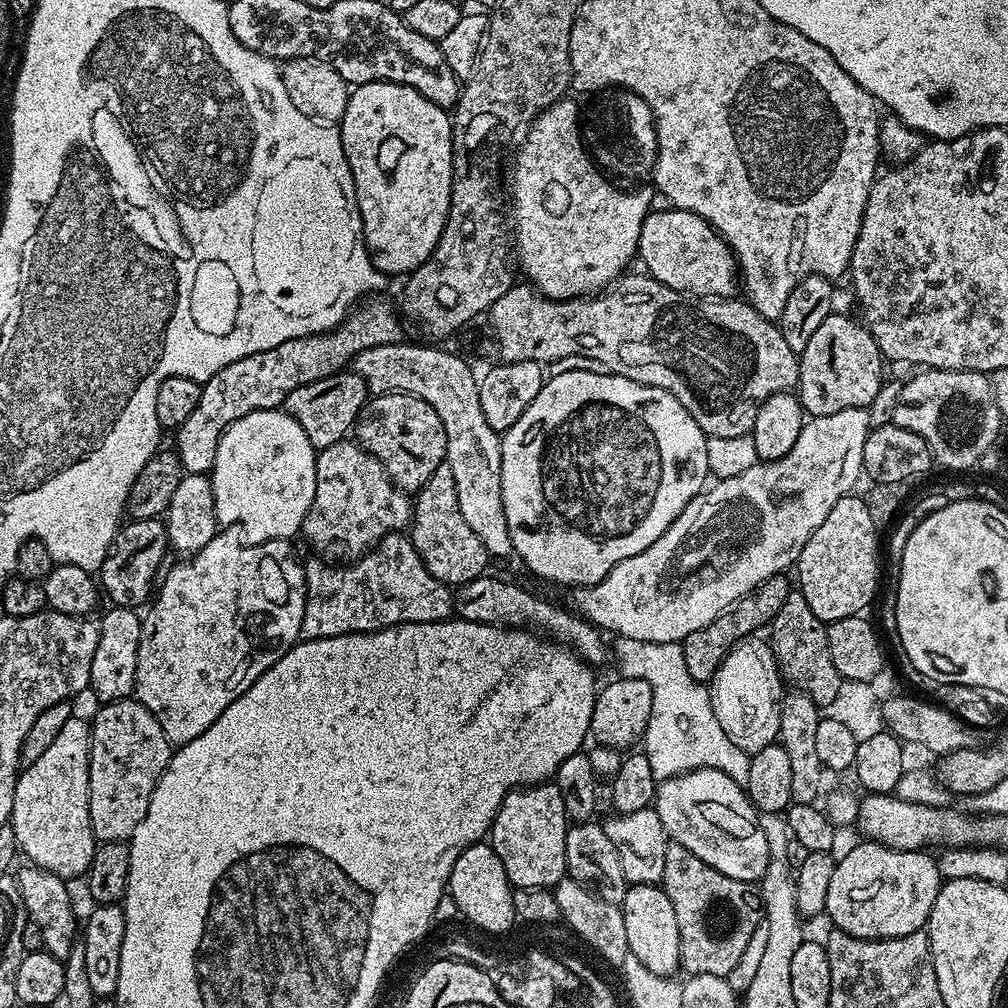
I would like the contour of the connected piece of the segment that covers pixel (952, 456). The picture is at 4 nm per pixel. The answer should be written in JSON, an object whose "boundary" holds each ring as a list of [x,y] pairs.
{"boundary":[[[928,368],[920,370],[917,376],[903,381],[902,394],[894,409],[891,423],[897,428],[905,428],[922,438],[930,450],[933,461],[952,472],[975,469],[986,453],[991,451],[1000,436],[1002,417],[998,402],[994,402],[992,381],[983,372],[955,372],[949,368]]]}

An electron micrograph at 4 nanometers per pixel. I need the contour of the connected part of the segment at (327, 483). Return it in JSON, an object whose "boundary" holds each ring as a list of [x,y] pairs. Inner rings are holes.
{"boundary":[[[345,438],[316,454],[314,502],[304,519],[302,536],[328,562],[355,562],[377,547],[389,532],[411,525],[413,501],[409,493],[397,488],[386,474],[382,462],[374,458],[355,439]]]}

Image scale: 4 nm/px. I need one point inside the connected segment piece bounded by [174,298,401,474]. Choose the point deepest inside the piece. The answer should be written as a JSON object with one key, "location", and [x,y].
{"location":[260,381]}

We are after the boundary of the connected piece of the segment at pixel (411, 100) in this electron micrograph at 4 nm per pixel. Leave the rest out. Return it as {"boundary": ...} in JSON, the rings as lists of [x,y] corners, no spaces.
{"boundary":[[[375,80],[351,89],[338,127],[342,150],[354,178],[372,264],[388,278],[410,274],[438,246],[450,210],[452,122],[449,113],[422,98],[410,86]]]}

